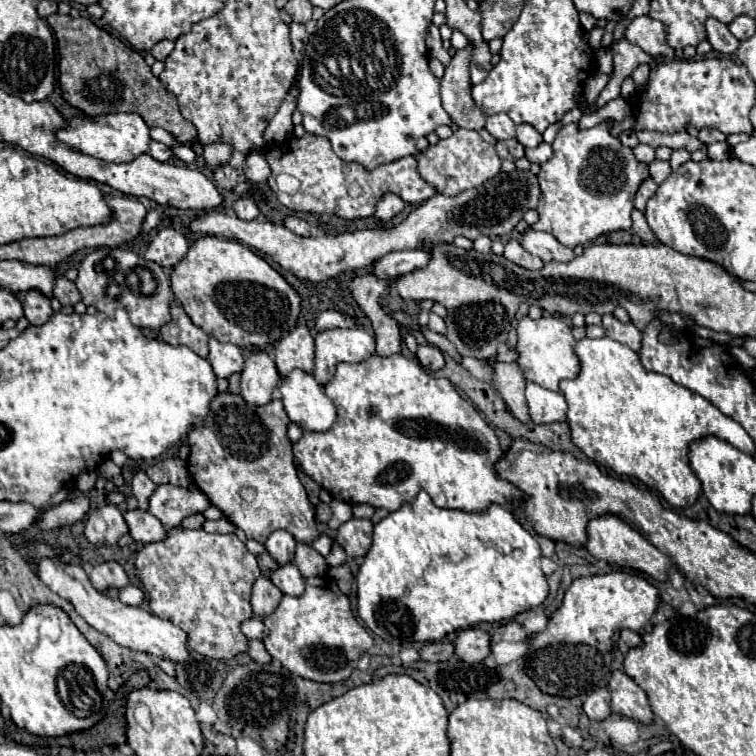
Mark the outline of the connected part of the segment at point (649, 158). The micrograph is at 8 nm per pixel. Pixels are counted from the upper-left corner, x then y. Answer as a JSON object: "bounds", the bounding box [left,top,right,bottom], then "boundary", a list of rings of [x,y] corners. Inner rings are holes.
{"bounds":[634,143,656,163],"boundary":[[[642,143],[638,147],[634,147],[634,155],[642,163],[652,163],[656,159],[656,151],[650,145],[642,145]]]}

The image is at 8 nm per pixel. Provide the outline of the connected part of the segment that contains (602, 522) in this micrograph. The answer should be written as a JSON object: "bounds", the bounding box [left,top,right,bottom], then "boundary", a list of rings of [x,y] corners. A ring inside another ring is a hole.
{"bounds":[586,515,670,581],"boundary":[[[604,515],[604,517],[596,517],[588,523],[586,527],[588,533],[588,541],[586,541],[586,549],[590,551],[592,557],[596,559],[604,559],[608,563],[614,563],[618,567],[630,567],[630,569],[638,569],[658,581],[668,579],[668,569],[670,569],[670,559],[666,555],[662,555],[646,537],[642,537],[636,529],[632,529],[628,523],[624,523],[620,517],[616,515]]]}

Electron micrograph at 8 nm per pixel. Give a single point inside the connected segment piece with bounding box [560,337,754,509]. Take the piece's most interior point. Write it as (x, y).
(637, 423)

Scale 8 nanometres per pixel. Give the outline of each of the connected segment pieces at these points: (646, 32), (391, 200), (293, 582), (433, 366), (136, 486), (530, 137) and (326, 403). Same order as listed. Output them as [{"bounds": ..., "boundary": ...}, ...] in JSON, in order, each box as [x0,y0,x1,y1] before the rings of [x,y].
[{"bounds":[624,17,674,59],"boundary":[[[634,17],[624,31],[624,39],[636,43],[650,55],[674,59],[674,51],[664,45],[664,25],[650,17]]]},{"bounds":[374,193,406,221],"boundary":[[[386,193],[386,195],[382,195],[382,199],[378,201],[376,211],[374,211],[374,217],[382,219],[382,221],[390,221],[394,215],[398,215],[398,213],[404,209],[404,205],[406,205],[406,203],[404,203],[398,195]]]},{"bounds":[270,563,304,597],"boundary":[[[294,563],[280,565],[276,571],[272,571],[270,579],[284,595],[298,597],[298,595],[304,593],[304,577],[300,575],[300,571]]]},{"bounds":[418,345,446,371],"boundary":[[[422,345],[422,347],[418,347],[418,361],[420,361],[420,365],[424,367],[424,369],[428,369],[428,371],[438,371],[438,369],[442,369],[442,365],[446,365],[446,361],[444,361],[444,355],[440,353],[440,349],[436,349],[436,347],[432,347],[432,345]]]},{"bounds":[132,471,156,511],"boundary":[[[140,471],[140,473],[134,475],[132,493],[134,493],[134,497],[138,499],[138,509],[142,509],[142,511],[148,509],[148,499],[150,499],[150,495],[154,493],[154,489],[156,489],[156,485],[146,477],[146,473]]]},{"bounds":[516,125,542,147],"boundary":[[[518,125],[516,127],[516,139],[524,147],[536,147],[536,145],[542,143],[542,135],[532,125]]]},{"bounds":[278,371,336,431],"boundary":[[[290,371],[278,385],[284,409],[292,423],[304,431],[328,431],[336,421],[336,409],[324,395],[324,387],[302,371]]]}]

